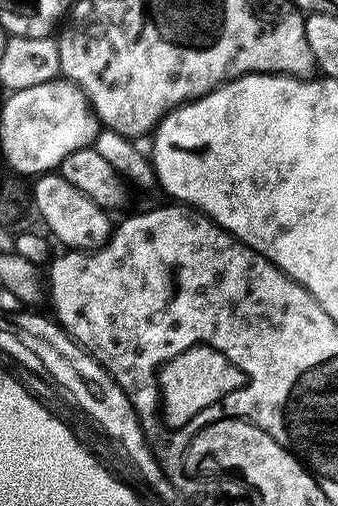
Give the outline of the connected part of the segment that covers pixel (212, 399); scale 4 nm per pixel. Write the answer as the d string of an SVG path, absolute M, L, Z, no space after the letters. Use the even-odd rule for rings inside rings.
M189 345L181 349L173 359L159 369L156 379L156 386L160 388L158 394L161 409L172 424L183 423L200 410L215 407L246 383L245 373L229 362L220 351L208 345Z

